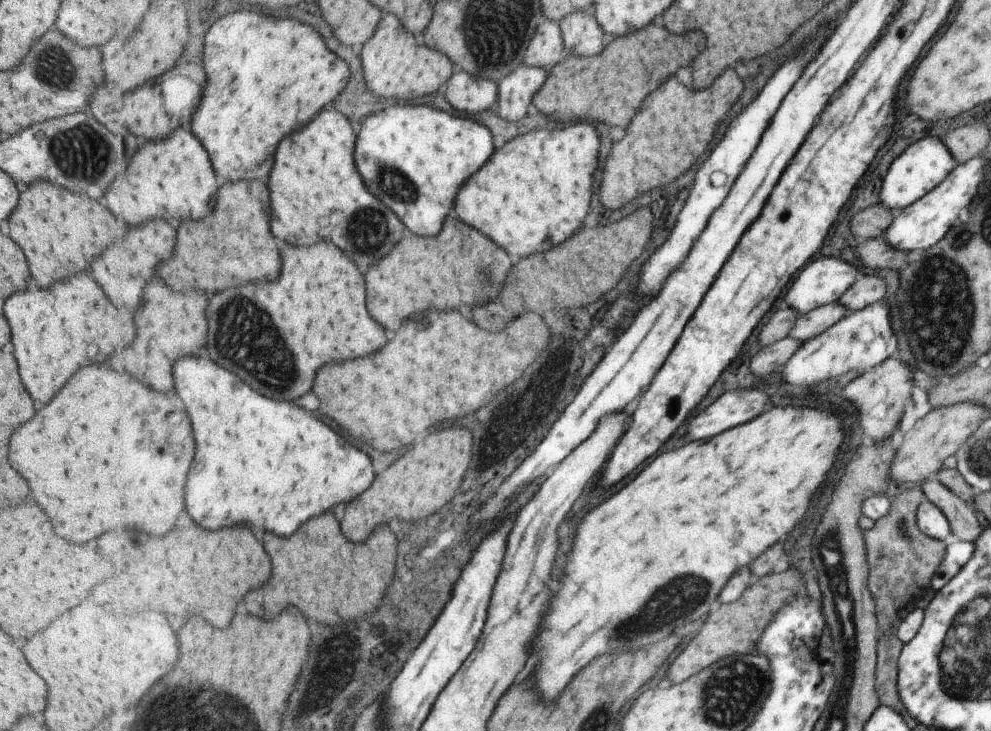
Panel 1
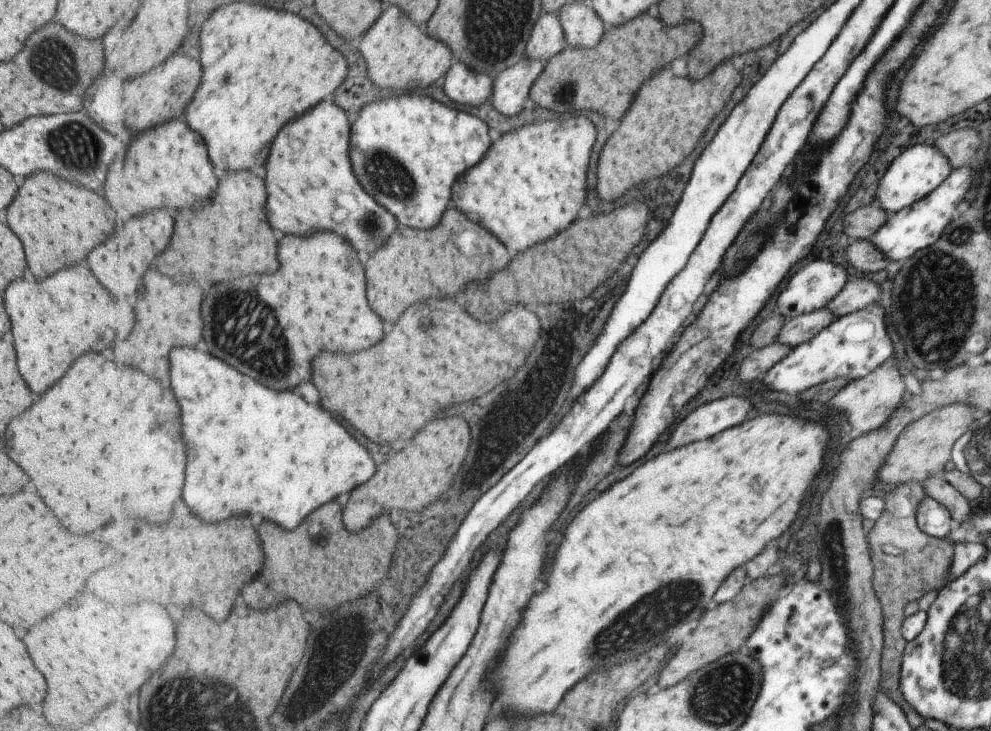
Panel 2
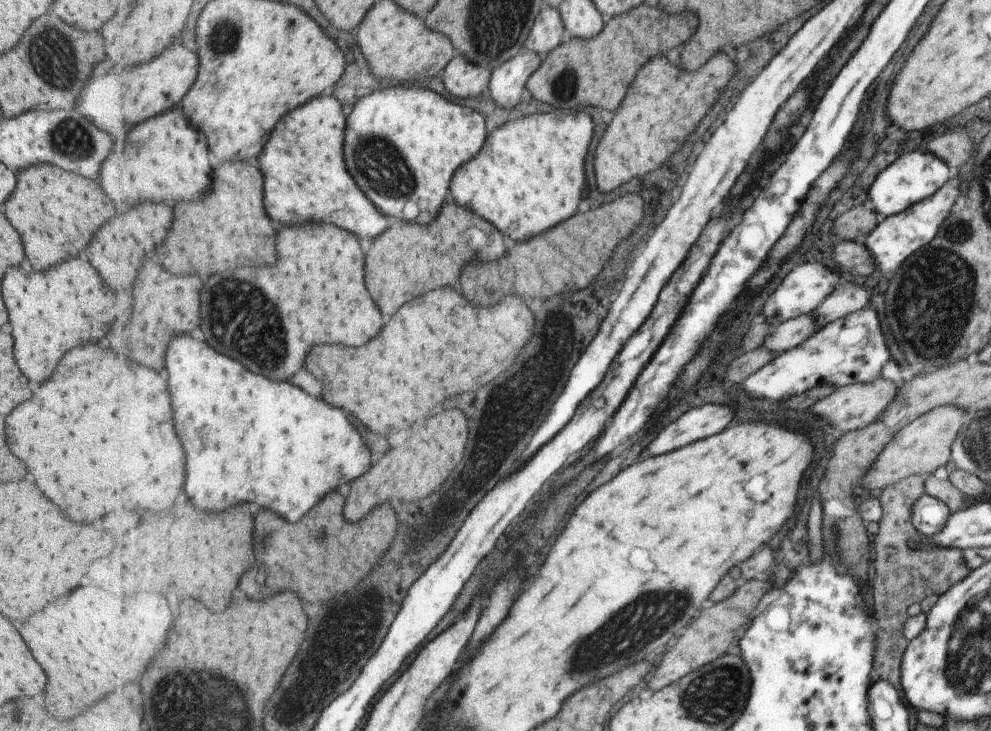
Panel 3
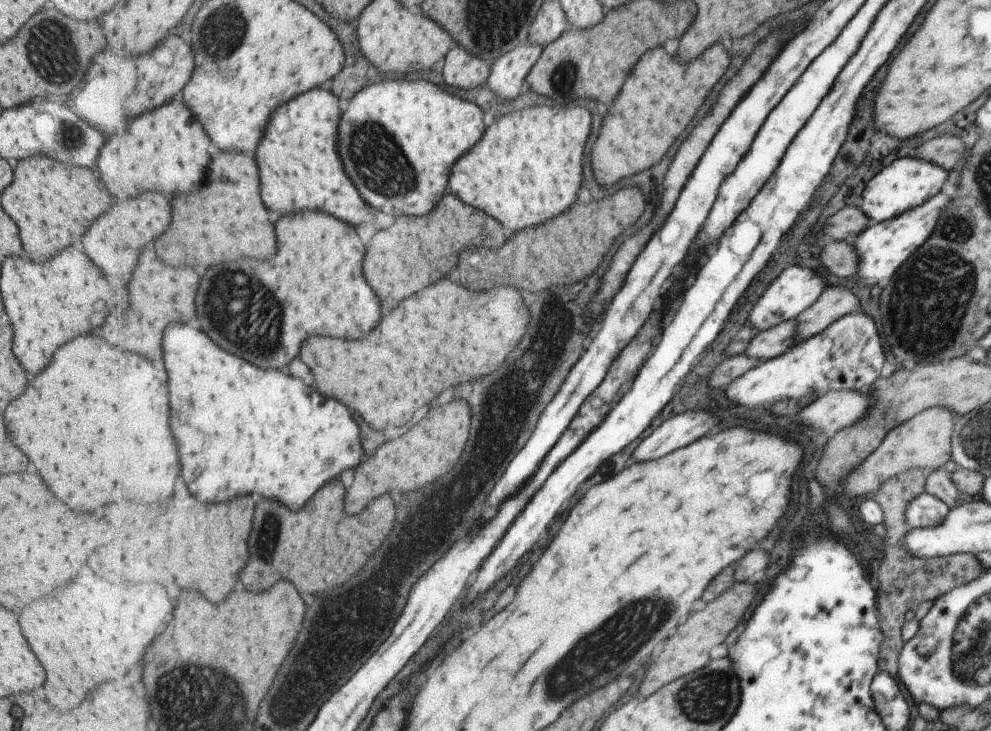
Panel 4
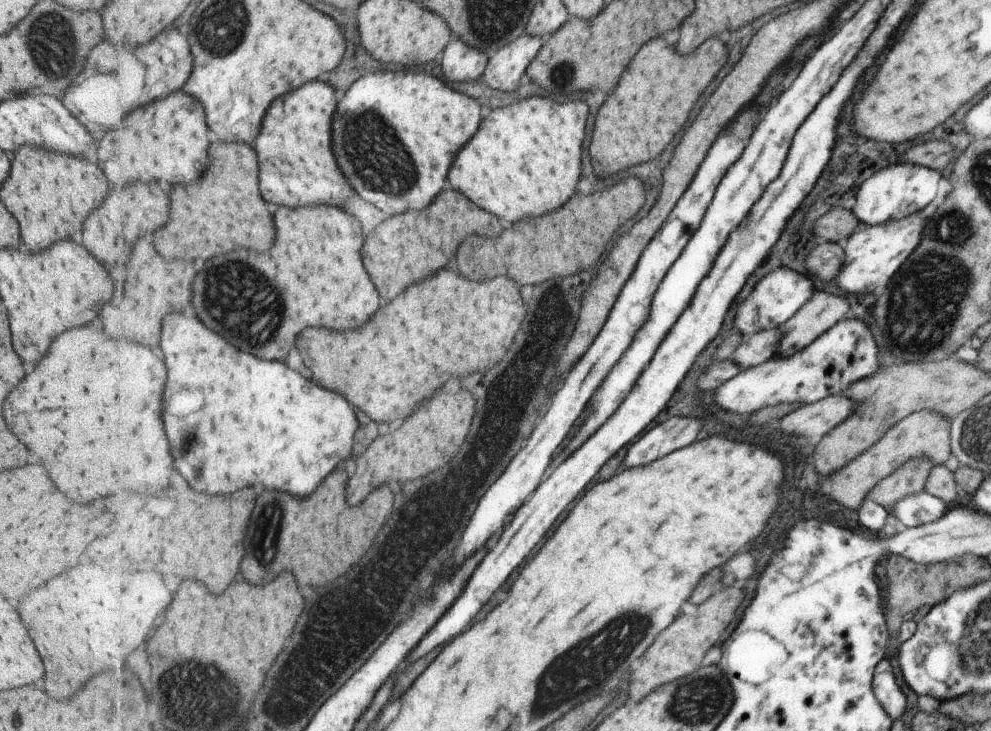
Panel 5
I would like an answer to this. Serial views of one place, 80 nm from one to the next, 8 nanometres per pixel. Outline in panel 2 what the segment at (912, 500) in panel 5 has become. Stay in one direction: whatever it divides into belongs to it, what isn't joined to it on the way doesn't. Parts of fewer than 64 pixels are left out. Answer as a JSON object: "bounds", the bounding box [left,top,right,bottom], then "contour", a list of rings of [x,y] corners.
{"bounds":[918,497,953,539],"contour":[[[923,497],[918,508],[918,527],[930,537],[946,539],[953,528],[953,521],[945,508],[931,497]]]}

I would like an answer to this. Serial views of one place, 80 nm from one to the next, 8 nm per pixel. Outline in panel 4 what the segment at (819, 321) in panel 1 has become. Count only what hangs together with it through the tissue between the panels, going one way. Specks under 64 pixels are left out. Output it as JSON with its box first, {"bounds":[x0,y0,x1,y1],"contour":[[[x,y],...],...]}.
{"bounds":[746,319,795,362],"contour":[[[795,319],[783,321],[776,327],[761,331],[752,339],[746,352],[750,357],[758,358],[761,362],[764,362],[788,351],[795,346],[795,340]]]}

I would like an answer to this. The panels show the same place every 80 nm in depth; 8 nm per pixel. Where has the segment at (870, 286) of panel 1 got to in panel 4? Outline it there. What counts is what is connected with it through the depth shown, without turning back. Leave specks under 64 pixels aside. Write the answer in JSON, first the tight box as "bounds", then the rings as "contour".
{"bounds":[794,286,859,344],"contour":[[[828,286],[809,308],[794,318],[796,322],[794,344],[817,335],[829,327],[835,319],[841,319],[849,312],[853,313],[853,310],[857,310],[857,306],[859,300],[849,290]]]}

